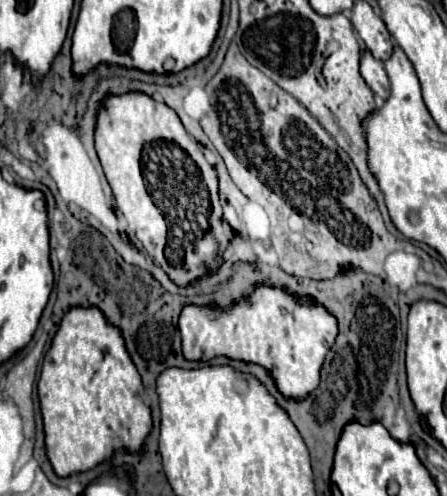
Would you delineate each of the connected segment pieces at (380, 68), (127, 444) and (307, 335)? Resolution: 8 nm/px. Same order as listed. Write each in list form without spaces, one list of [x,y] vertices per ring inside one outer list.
[[[364,50],[360,56],[360,74],[366,80],[366,84],[382,98],[388,98],[390,92],[390,84],[388,84],[388,76],[384,72],[384,64],[380,60],[376,60],[370,50]]]
[[[70,308],[60,322],[60,328],[44,356],[38,380],[38,398],[44,418],[48,460],[58,476],[84,472],[110,458],[116,450],[124,448],[136,452],[152,428],[150,408],[142,400],[144,386],[140,374],[126,352],[122,332],[114,324],[106,324],[106,316],[98,308]]]
[[[258,284],[248,296],[234,302],[230,308],[188,304],[182,308],[178,326],[180,326],[182,348],[186,358],[208,360],[214,356],[230,356],[230,358],[262,364],[274,376],[280,392],[296,400],[306,398],[318,386],[320,368],[338,334],[338,322],[334,320],[334,314],[328,308],[322,308],[322,304],[318,304],[314,298],[298,296],[288,292],[286,288],[278,288],[270,284]]]

